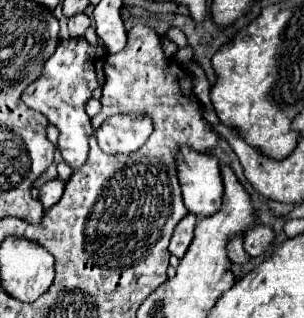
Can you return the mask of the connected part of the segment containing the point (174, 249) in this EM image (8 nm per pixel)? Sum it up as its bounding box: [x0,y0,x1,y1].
[169,214,197,258]

